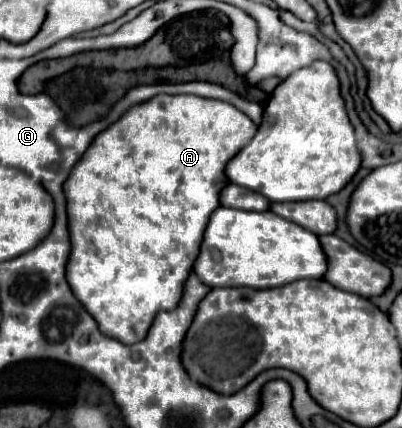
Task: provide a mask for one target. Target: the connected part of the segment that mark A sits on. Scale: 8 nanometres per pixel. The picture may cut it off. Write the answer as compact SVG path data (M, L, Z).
M155 95L145 103L133 105L129 111L125 111L125 115L119 121L109 125L105 131L101 131L91 141L91 145L81 155L81 159L75 163L75 167L71 169L71 175L63 183L63 191L65 191L65 199L67 199L69 239L71 239L71 251L69 251L69 259L67 259L65 277L67 277L67 283L73 291L73 295L81 301L85 311L97 321L99 331L103 335L113 337L125 345L133 345L147 335L147 329L157 311L169 311L177 305L177 301L181 297L183 281L195 261L209 215L213 213L213 209L219 207L219 189L223 189L227 185L227 177L223 173L225 165L249 141L249 137L253 137L255 131L257 131L257 125L243 111L239 111L235 105L231 105L227 101L205 99L205 97L197 97L197 95Z

